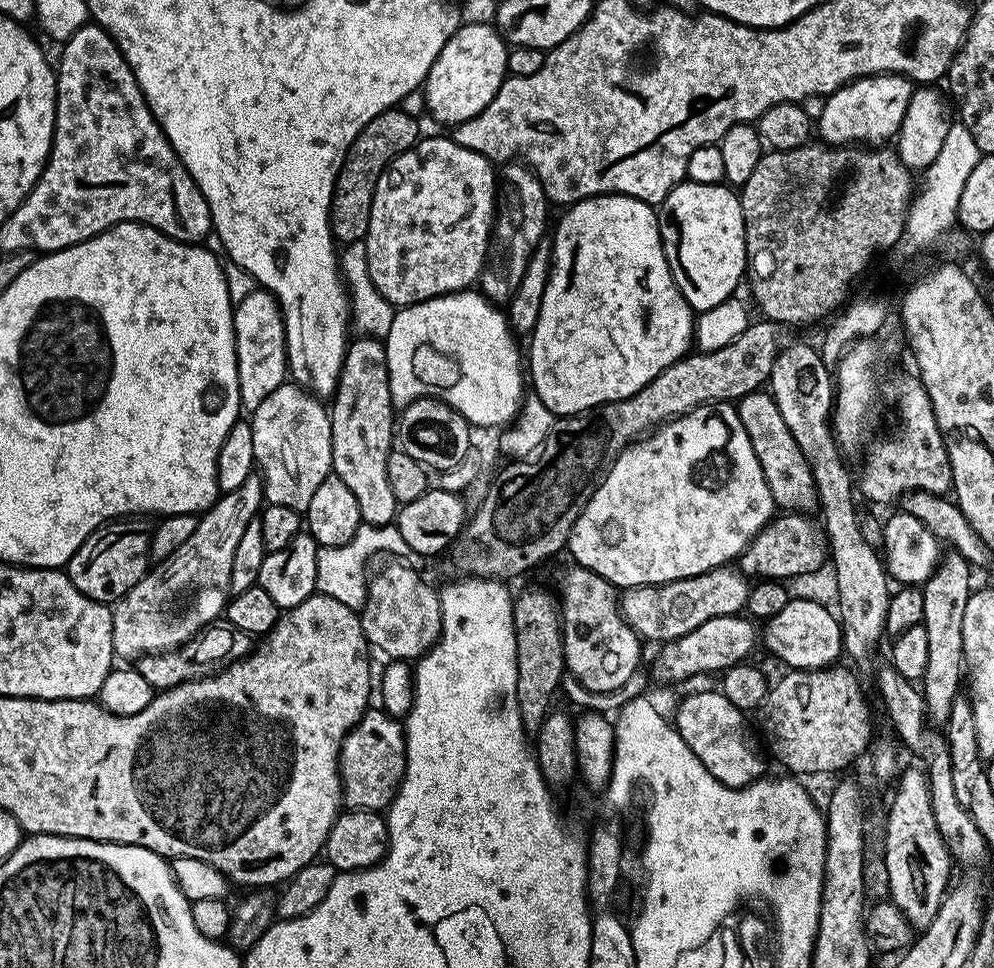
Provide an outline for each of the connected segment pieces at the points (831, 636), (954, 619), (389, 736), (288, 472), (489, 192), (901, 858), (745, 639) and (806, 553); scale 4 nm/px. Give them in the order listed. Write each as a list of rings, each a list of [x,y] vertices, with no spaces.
[[[789,599],[779,614],[774,614],[762,628],[762,644],[789,669],[827,668],[842,656],[842,637],[837,613],[816,600]]]
[[[952,550],[941,559],[934,574],[922,586],[924,601],[922,602],[922,625],[927,635],[927,663],[922,679],[922,691],[924,694],[924,706],[928,711],[927,717],[933,725],[944,726],[950,718],[951,704],[962,690],[962,679],[966,674],[964,663],[964,647],[962,646],[962,617],[966,615],[966,602],[972,596],[974,585],[972,585],[973,569],[970,567],[966,557]]]
[[[383,710],[365,712],[340,747],[340,794],[349,809],[380,812],[396,796],[404,776],[404,725]]]
[[[285,382],[258,406],[250,417],[254,434],[254,458],[264,485],[264,499],[269,504],[290,506],[307,513],[310,498],[332,472],[332,417],[308,392]]]
[[[447,135],[432,136],[417,140],[416,145],[406,150],[401,156],[396,156],[388,163],[388,168],[378,178],[378,186],[374,190],[374,202],[370,206],[370,226],[364,235],[366,244],[366,258],[368,259],[370,278],[374,286],[393,306],[407,306],[429,300],[435,296],[446,296],[471,289],[480,279],[480,271],[484,269],[484,262],[488,258],[488,245],[492,239],[492,226],[496,219],[496,189],[498,187],[498,172],[494,169],[493,161],[487,160],[482,154],[474,150],[466,150],[466,146],[458,146]]]
[[[915,767],[905,772],[903,769],[895,781],[896,794],[884,824],[884,872],[888,875],[887,895],[892,904],[902,910],[913,929],[923,930],[934,922],[942,906],[953,879],[954,863],[934,818],[928,777],[923,767]]]
[[[740,614],[710,618],[710,622],[702,622],[702,626],[690,630],[690,634],[682,634],[682,638],[669,640],[661,647],[664,649],[656,656],[656,676],[672,684],[675,680],[688,680],[703,672],[720,674],[735,664],[745,663],[756,644],[758,648],[758,628],[751,619]]]
[[[780,514],[768,523],[758,535],[746,546],[746,550],[738,557],[738,567],[749,578],[763,578],[766,580],[778,580],[788,582],[791,576],[808,576],[816,572],[820,567],[825,567],[830,552],[822,539],[819,527],[811,524],[809,517],[804,514]]]

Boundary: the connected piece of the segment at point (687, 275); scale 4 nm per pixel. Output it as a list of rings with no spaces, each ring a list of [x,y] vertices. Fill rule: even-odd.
[[[681,182],[659,205],[658,215],[670,274],[693,313],[708,311],[731,297],[745,279],[748,258],[739,195],[724,184]]]

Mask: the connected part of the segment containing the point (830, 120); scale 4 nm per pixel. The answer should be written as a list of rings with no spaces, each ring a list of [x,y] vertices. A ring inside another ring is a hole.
[[[885,74],[883,76],[863,76],[860,80],[851,80],[849,84],[842,86],[837,92],[829,94],[821,103],[824,105],[820,108],[820,122],[818,118],[819,139],[823,143],[833,146],[880,146],[891,141],[902,126],[913,89],[913,81],[909,80],[907,76]]]

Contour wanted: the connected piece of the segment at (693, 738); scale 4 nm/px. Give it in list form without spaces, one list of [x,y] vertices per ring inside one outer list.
[[[723,691],[696,692],[676,708],[674,727],[690,750],[727,788],[745,788],[765,775],[764,760],[756,753],[756,740],[744,721],[745,713],[724,697]]]

